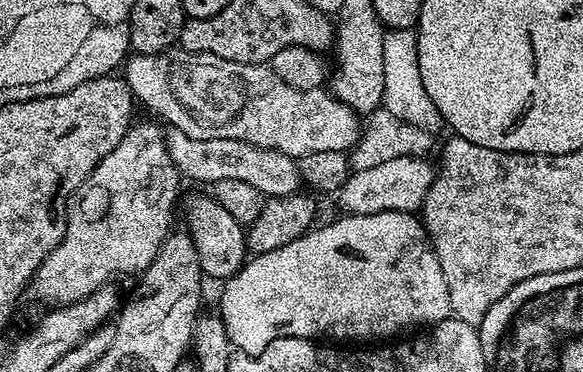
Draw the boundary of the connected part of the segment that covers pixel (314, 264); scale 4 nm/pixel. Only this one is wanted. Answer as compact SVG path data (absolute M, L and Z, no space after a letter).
M383 211L369 215L345 214L343 218L325 227L317 226L308 230L301 239L295 239L290 245L282 245L282 249L252 255L223 284L218 314L226 325L228 342L236 351L257 355L266 349L266 345L286 337L313 341L357 339L360 342L357 344L364 345L369 341L391 340L399 336L396 334L403 327L424 329L452 315L442 265L438 265L428 232L415 214Z

